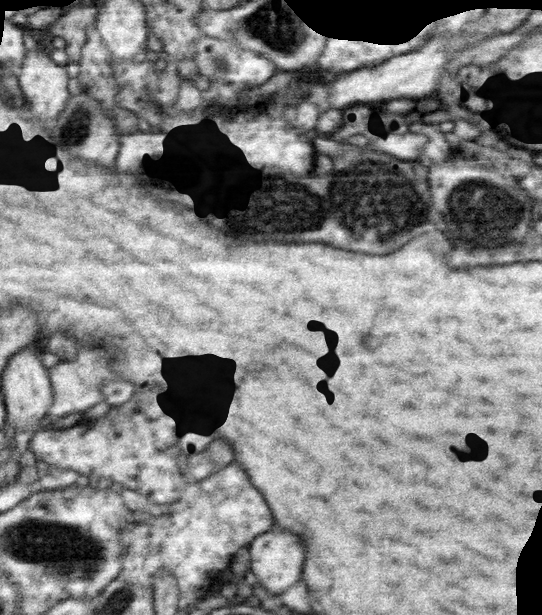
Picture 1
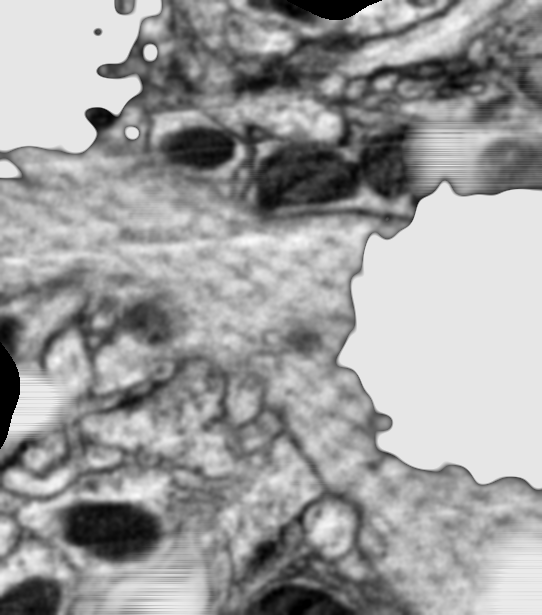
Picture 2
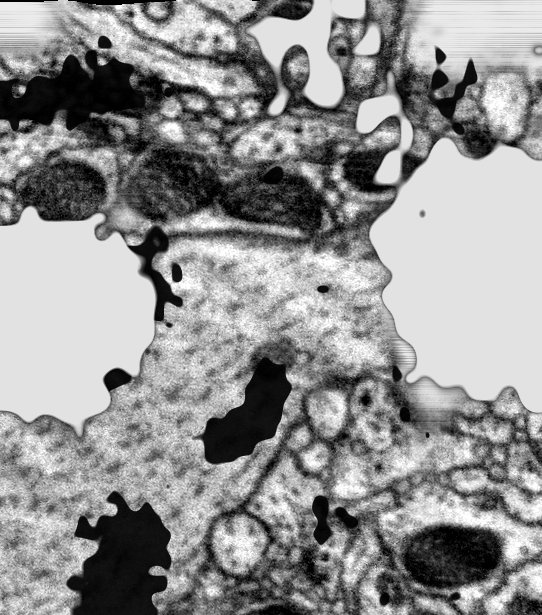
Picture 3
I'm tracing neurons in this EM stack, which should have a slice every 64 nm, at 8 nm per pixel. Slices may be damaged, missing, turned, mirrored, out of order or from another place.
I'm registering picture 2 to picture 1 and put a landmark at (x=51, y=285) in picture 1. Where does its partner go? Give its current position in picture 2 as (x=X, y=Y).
(x=89, y=266)

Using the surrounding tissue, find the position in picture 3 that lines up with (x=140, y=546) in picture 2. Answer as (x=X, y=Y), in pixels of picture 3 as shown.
(x=430, y=569)

